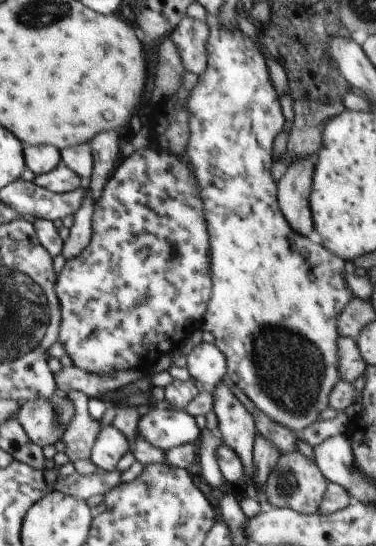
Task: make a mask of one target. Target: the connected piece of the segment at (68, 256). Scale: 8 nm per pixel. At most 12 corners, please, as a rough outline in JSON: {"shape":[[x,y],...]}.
{"shape":[[88,182],[64,241],[65,262],[79,256],[92,237],[94,202]]}

